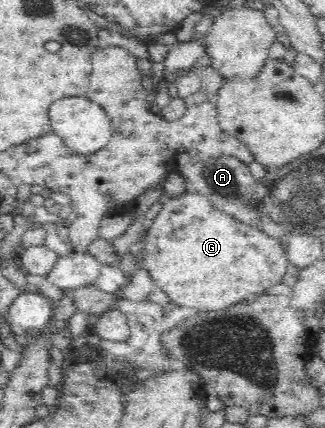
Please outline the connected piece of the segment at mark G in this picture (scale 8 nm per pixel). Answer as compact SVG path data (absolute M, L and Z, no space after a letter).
M189 190L172 197L162 206L160 213L147 229L140 263L152 277L153 287L166 293L168 299L174 303L195 307L202 312L218 311L229 308L232 303L238 303L250 293L260 294L278 285L286 275L289 261L282 241L216 209L204 195Z

